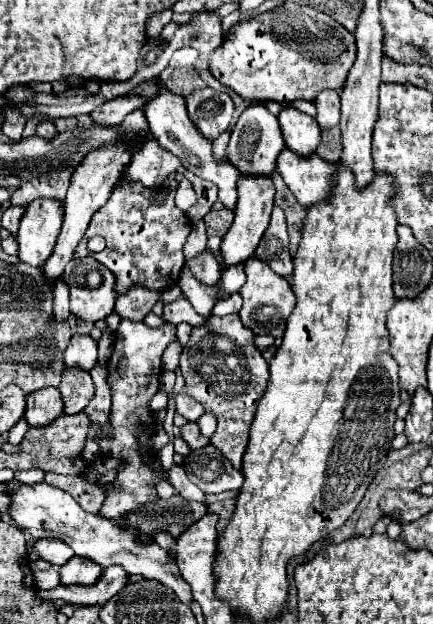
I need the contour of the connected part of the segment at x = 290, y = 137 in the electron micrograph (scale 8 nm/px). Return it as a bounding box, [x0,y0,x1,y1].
[278,104,320,156]

